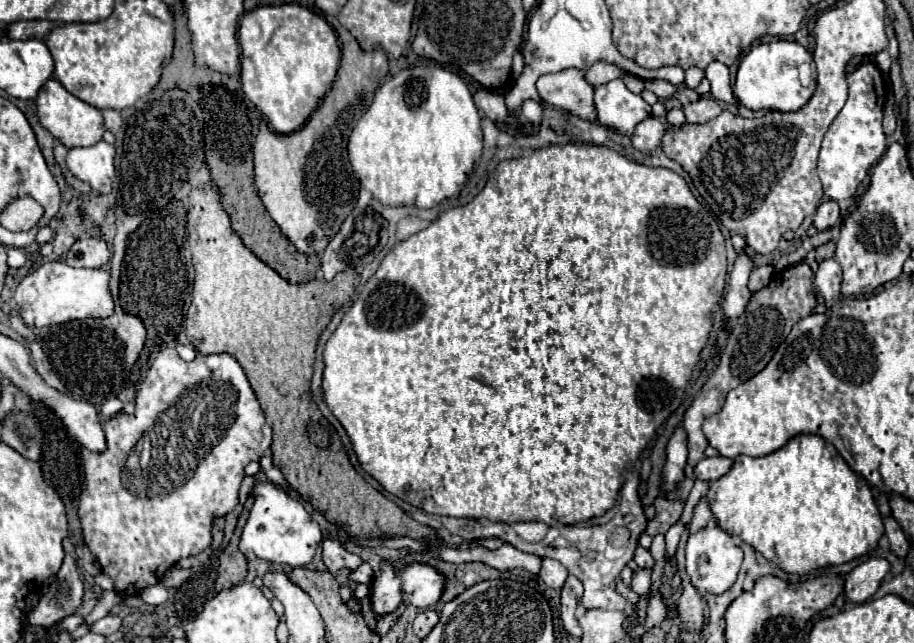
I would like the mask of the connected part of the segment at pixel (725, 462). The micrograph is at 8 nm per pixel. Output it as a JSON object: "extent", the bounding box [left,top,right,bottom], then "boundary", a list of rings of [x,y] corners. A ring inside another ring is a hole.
{"extent":[694,457,732,481],"boundary":[[[710,457],[710,459],[702,459],[696,467],[694,467],[694,477],[702,479],[702,481],[716,481],[722,475],[726,475],[732,467],[732,459],[728,457]]]}

